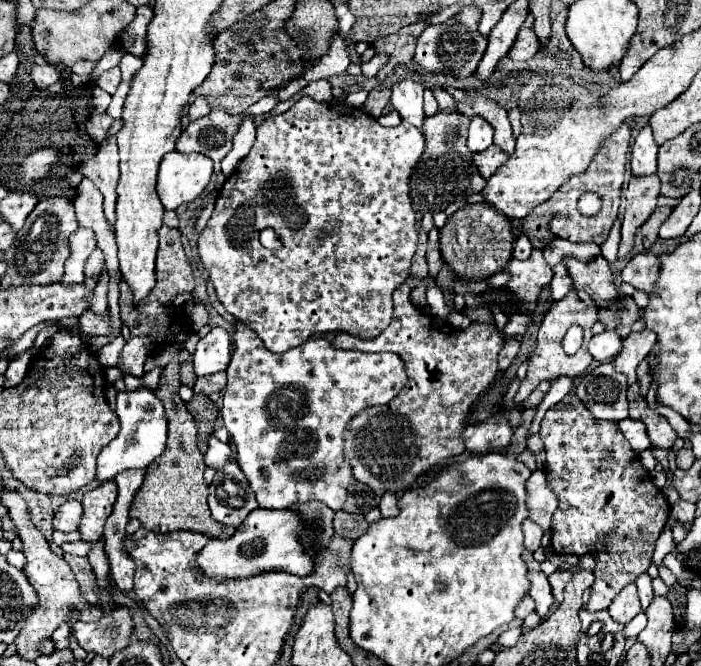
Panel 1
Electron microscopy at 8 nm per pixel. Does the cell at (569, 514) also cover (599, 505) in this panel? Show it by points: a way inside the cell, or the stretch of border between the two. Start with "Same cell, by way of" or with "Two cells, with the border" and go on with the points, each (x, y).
Same cell, by way of (580, 519)

